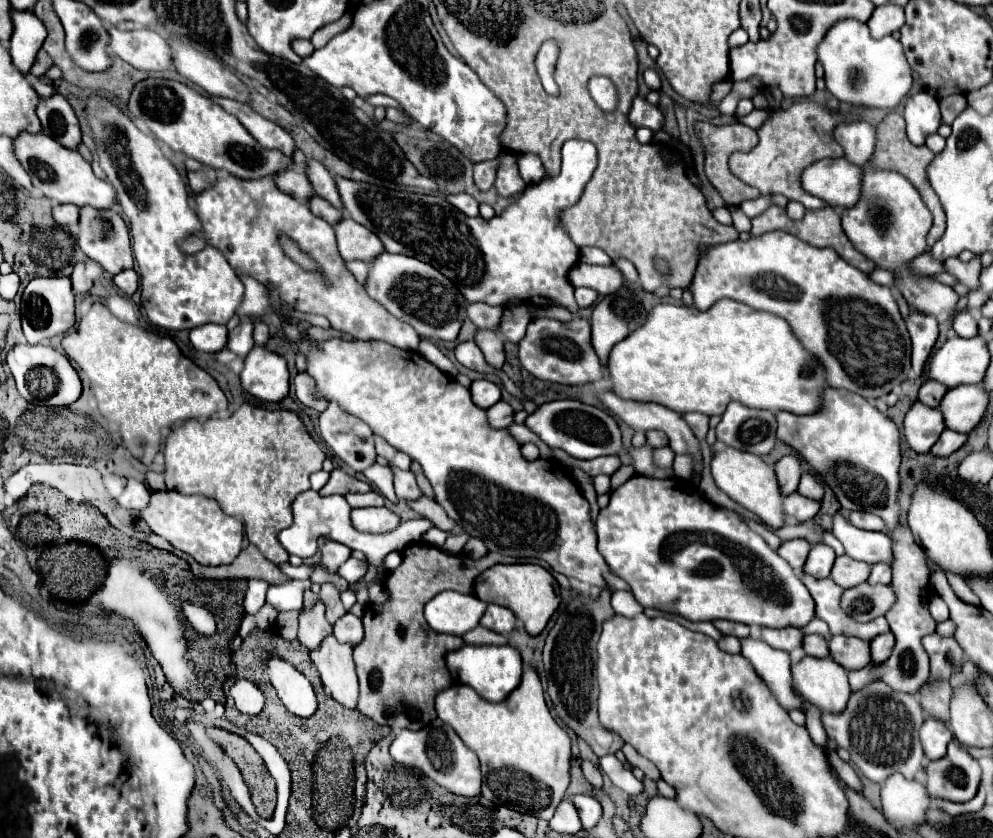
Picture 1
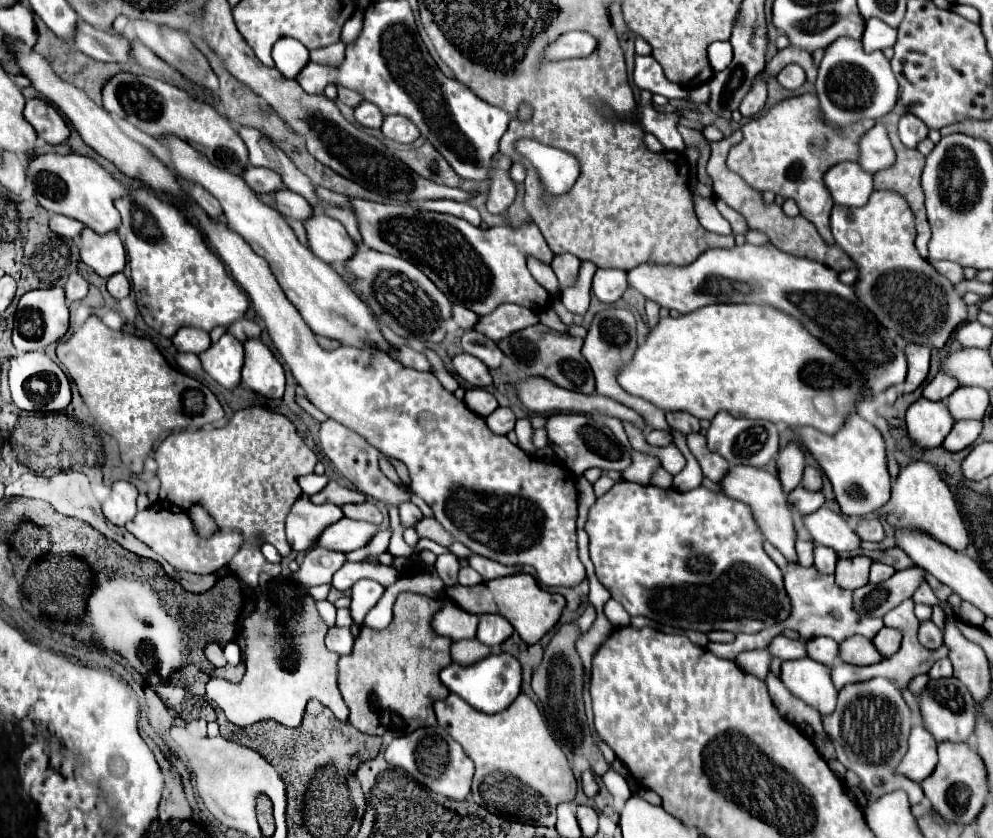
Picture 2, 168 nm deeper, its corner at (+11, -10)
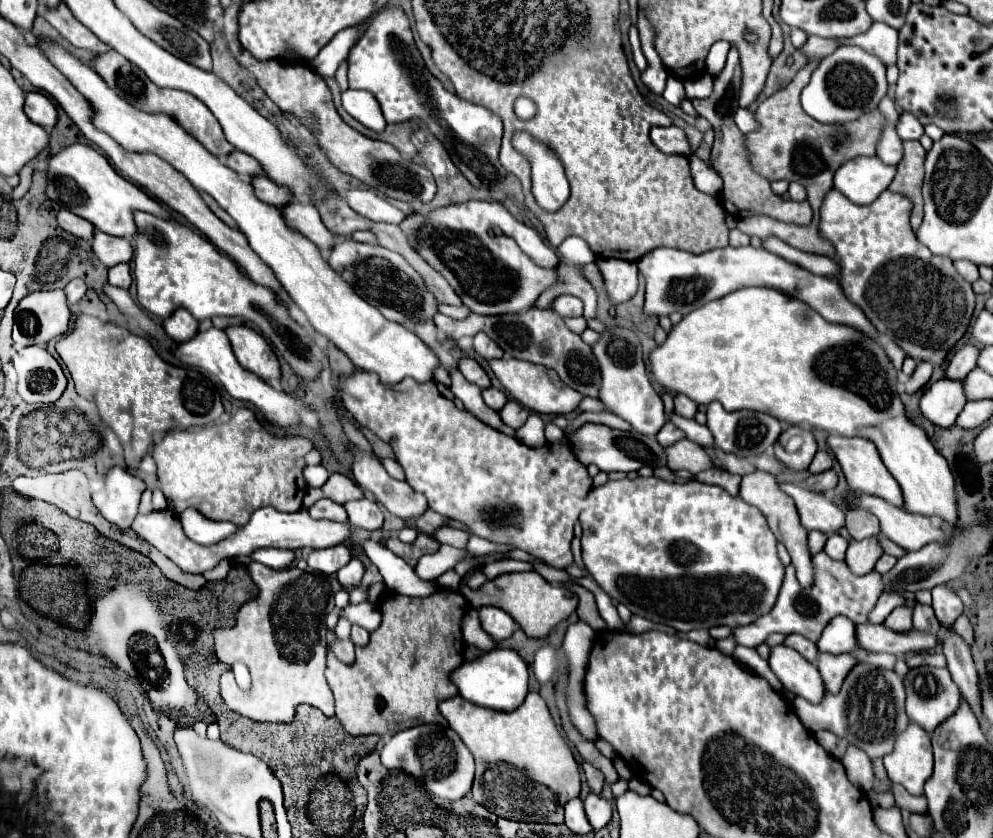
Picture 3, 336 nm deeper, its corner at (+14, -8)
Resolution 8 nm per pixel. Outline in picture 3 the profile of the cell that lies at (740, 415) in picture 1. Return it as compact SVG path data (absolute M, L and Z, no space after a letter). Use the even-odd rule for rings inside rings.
M710 402L708 404L708 424L710 432L714 434L714 444L730 454L736 454L738 458L754 458L768 448L774 446L778 440L782 426L780 420L764 414L764 412L754 412L754 410L736 410L736 412L726 412L720 402Z

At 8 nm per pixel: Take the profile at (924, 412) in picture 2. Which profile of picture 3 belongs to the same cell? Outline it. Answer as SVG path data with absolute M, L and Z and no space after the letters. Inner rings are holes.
M938 380L934 382L920 400L920 410L924 418L940 428L954 426L958 414L966 406L968 398L964 394L964 380Z

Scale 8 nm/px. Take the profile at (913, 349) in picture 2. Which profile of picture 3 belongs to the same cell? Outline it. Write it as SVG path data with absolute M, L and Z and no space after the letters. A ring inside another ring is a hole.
M918 364L918 368L914 370L914 374L910 376L910 380L906 382L906 392L908 394L918 392L920 388L926 386L926 382L930 380L930 376L932 376L932 364Z

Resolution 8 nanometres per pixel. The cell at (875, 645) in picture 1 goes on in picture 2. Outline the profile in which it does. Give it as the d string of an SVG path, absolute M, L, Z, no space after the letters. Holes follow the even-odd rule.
M883 628L877 632L877 636L873 638L873 644L877 648L877 652L883 656L883 658L889 658L893 656L899 646L901 646L901 634L897 634L897 630L889 630L889 628Z

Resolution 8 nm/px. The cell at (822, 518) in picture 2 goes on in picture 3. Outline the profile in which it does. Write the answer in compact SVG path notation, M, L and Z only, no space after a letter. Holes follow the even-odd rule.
M780 484L780 490L794 498L800 520L808 530L820 530L824 534L838 532L844 526L844 510L820 492L810 492L798 484Z

